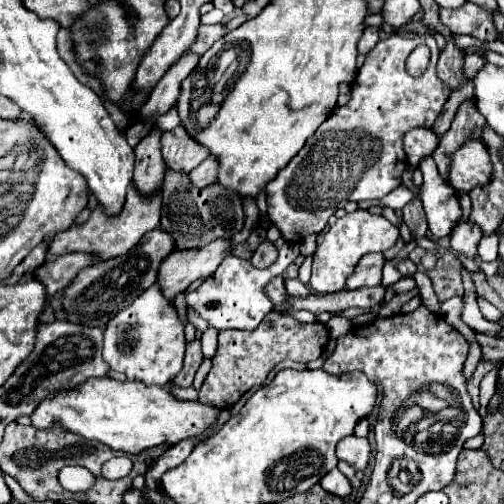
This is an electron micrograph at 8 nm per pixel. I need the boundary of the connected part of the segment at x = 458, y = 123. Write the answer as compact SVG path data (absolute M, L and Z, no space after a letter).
M469 97L459 105L451 129L443 135L439 147L433 151L433 159L443 179L447 179L447 159L451 159L451 151L461 147L473 131L479 131L479 127L483 127L483 115L479 115L475 107L475 97Z

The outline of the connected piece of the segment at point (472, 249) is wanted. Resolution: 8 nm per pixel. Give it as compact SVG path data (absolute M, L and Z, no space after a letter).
M469 221L459 223L451 233L451 249L461 251L461 253L465 253L467 257L473 259L477 255L477 243L479 243L481 237L483 237L483 233L477 225L471 227Z

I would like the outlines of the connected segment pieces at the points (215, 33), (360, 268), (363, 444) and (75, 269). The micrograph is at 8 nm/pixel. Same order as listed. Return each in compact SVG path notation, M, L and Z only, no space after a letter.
M201 25L199 27L199 39L195 41L195 47L191 47L191 51L197 55L203 55L225 33L227 33L225 25Z
M367 253L367 255L363 255L363 259L357 263L353 275L347 279L347 283L353 283L353 285L347 285L345 289L361 289L361 287L381 285L381 269L383 269L383 265L385 265L383 253Z
M355 435L341 439L337 445L337 457L339 461L349 463L355 471L365 471L369 465L369 457L371 457L369 441L363 437L355 437Z
M69 253L51 261L45 261L41 267L33 271L33 277L43 283L47 297L53 297L55 293L63 291L67 283L87 265L91 265L91 255L85 253Z

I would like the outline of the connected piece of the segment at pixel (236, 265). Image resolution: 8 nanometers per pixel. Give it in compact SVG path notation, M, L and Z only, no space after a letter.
M285 243L279 249L277 261L269 269L255 269L251 261L227 255L223 263L217 267L217 271L203 281L203 285L195 291L185 293L185 307L193 309L203 317L211 327L215 329L255 329L263 317L273 311L271 299L265 295L265 285L277 277L283 275L283 271L299 257L299 245L297 243Z

